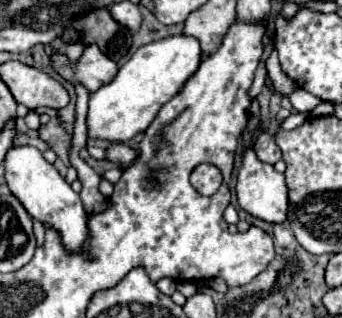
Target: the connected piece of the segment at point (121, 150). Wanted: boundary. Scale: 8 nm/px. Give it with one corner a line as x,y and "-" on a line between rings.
110,144
106,148
106,160
108,162
114,162
114,164
120,164
122,168
128,166
128,162
132,162
132,158
136,158
136,150
134,148
128,148
126,144

